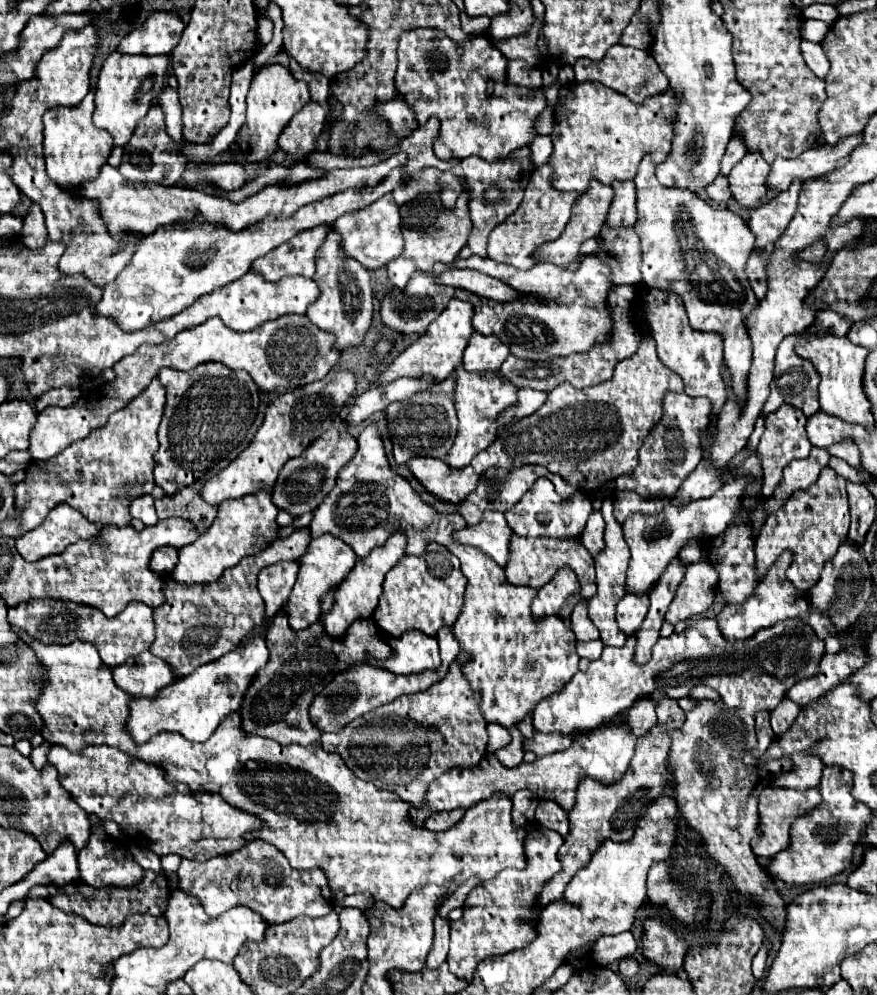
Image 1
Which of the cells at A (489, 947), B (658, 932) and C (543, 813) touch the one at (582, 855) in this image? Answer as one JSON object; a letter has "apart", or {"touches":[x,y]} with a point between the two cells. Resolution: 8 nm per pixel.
{"A":{"touches":[552,876]},"B":"apart","C":{"touches":[568,825]}}

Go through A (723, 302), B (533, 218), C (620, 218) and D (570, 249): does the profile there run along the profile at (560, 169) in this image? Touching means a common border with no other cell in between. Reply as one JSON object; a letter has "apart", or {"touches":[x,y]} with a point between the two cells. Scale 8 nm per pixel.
{"A":{"touches":[641,161]},"B":{"touches":[558,188]},"C":{"touches":[621,180]},"D":{"touches":[597,180]}}

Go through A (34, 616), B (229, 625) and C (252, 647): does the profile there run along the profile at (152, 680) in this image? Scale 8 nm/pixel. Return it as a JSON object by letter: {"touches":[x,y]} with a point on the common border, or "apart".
{"A":{"touches":[130,658]},"B":{"touches":[165,662]},"C":{"touches":[158,692]}}

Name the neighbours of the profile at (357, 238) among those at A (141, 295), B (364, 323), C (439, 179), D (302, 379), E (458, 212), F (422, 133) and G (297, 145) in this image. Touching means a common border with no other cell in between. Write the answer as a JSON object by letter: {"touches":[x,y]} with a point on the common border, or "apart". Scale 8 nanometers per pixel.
{"A":{"touches":[361,208]},"B":{"touches":[349,257]},"C":{"touches":[394,200]},"D":"apart","E":{"touches":[402,238]},"F":"apart","G":"apart"}

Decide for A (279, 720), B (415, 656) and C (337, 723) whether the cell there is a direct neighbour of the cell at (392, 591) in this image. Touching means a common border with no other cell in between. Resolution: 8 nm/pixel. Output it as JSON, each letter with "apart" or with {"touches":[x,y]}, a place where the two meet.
{"A":{"touches":[377,626]},"B":{"touches":[409,631]},"C":{"touches":[442,628]}}

